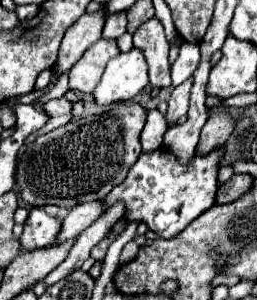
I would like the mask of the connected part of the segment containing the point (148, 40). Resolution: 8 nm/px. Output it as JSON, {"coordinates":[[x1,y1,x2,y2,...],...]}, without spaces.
{"coordinates":[[157,17,143,23,133,35,133,43,137,49,145,53,149,65,149,83,153,87,171,87,169,77,169,43,163,33,163,25]]}

